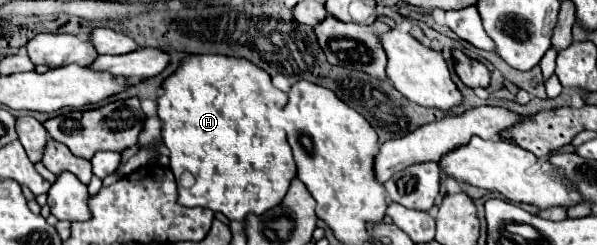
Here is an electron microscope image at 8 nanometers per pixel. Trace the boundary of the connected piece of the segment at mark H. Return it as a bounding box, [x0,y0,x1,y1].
[158,55,296,221]

